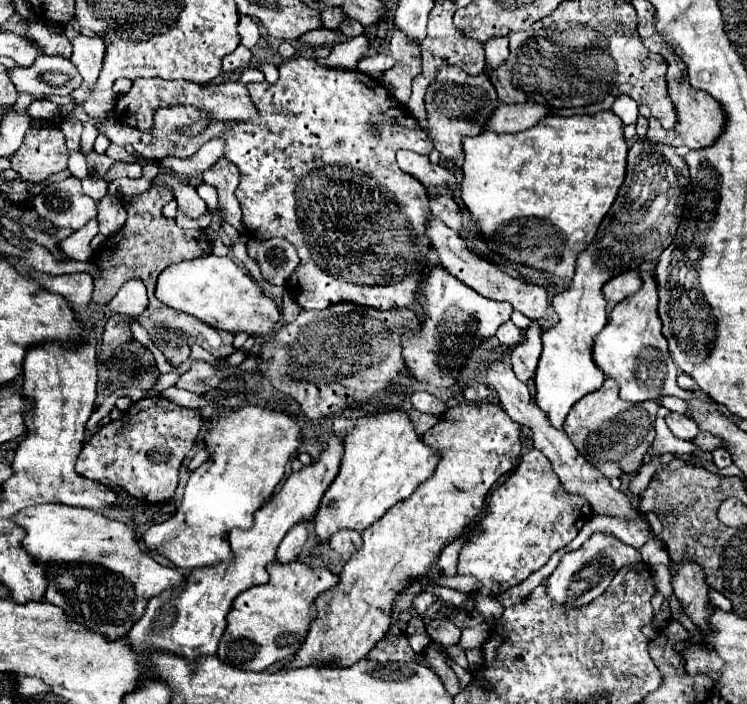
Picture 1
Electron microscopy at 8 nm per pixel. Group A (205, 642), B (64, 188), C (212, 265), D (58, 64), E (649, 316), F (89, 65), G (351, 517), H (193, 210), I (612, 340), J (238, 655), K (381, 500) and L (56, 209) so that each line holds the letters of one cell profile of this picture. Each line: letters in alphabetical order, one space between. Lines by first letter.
A
B L
C
D
E I
F
G K
H
J

